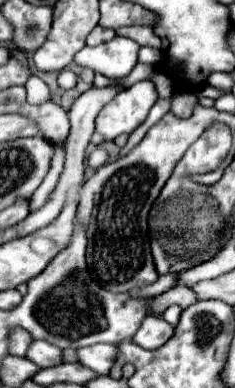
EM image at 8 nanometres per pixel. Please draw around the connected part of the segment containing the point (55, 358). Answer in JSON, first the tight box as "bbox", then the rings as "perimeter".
{"bbox":[28,341,62,367],"perimeter":[[[32,341],[28,347],[28,359],[38,367],[52,367],[62,363],[62,351],[46,341]]]}

